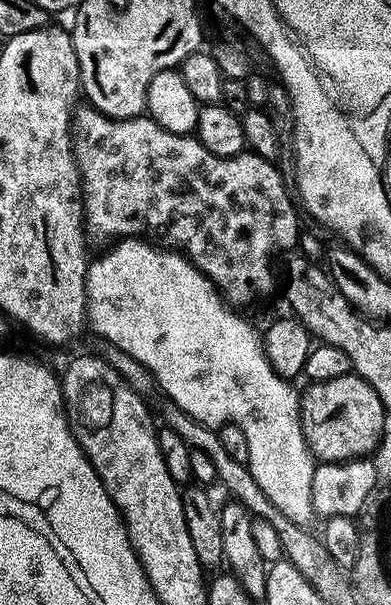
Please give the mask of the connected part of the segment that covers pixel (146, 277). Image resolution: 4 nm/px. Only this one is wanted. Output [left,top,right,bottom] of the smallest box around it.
[88,237,314,525]

